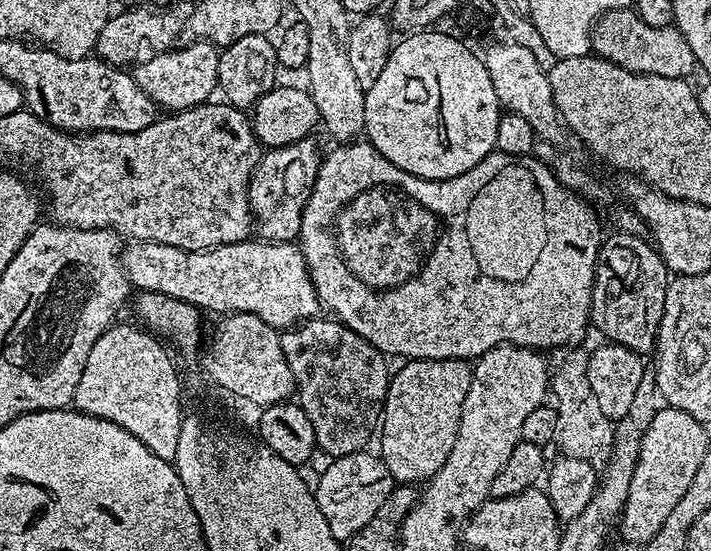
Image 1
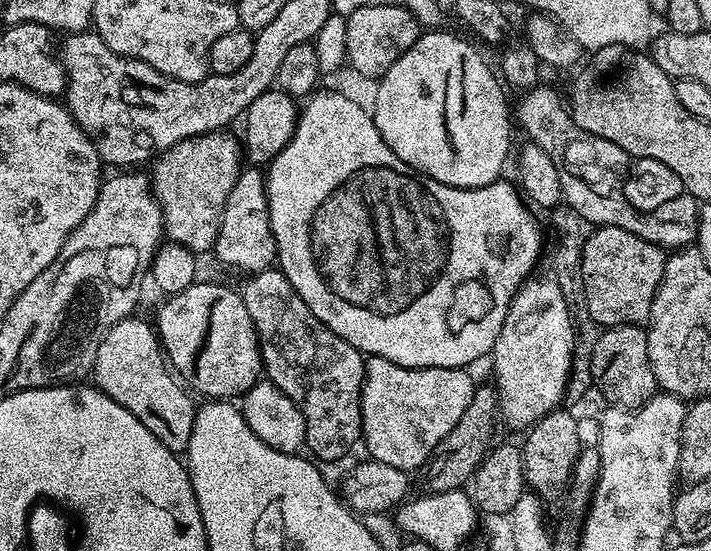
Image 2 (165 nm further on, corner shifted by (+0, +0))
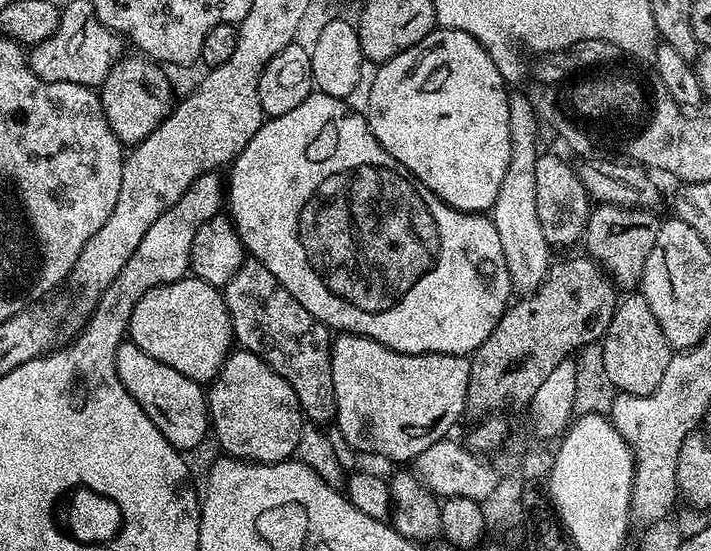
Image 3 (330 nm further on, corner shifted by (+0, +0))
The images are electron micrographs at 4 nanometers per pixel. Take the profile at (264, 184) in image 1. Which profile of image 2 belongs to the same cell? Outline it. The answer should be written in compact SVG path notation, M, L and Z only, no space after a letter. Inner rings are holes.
M245 167L226 198L226 210L222 210L222 222L218 226L218 238L214 256L228 268L237 268L245 274L271 269L277 263L276 243L268 217L268 185L266 176L259 167Z

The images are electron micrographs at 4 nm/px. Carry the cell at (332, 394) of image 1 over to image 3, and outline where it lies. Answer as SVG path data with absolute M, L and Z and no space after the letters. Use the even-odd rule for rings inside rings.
M247 257L238 274L225 284L224 301L230 314L232 335L243 351L258 354L298 394L300 409L317 425L331 421L336 414L332 377L332 341L330 330L256 259Z

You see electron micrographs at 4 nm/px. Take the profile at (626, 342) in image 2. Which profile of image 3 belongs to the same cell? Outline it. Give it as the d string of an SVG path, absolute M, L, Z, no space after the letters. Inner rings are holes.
M644 295L625 296L628 297L617 303L616 313L602 339L602 361L617 393L641 396L650 394L658 382L662 382L662 374L666 374L666 366L670 366L674 350L666 342L666 334L662 334L662 326L658 326L658 318L654 318L654 310L650 310L650 302L646 302Z

